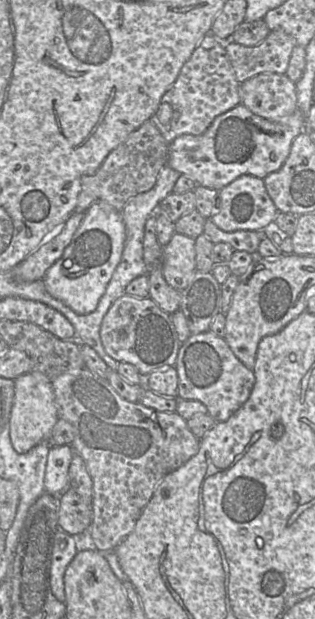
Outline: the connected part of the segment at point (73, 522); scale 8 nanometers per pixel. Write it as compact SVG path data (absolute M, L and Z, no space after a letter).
M66 489L58 496L58 527L68 535L87 530L93 519L92 497L82 497Z

